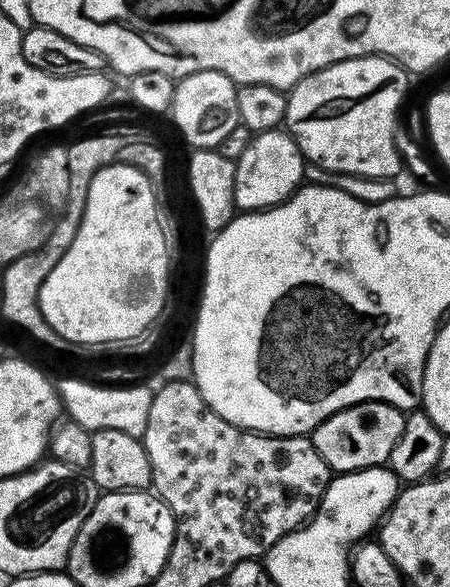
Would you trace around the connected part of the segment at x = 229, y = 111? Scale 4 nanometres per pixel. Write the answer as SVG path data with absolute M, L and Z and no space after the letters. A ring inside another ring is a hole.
M198 70L195 74L187 74L185 78L177 79L174 87L172 115L178 130L191 142L191 147L199 150L216 148L239 126L236 96L238 86L226 74L215 70Z

